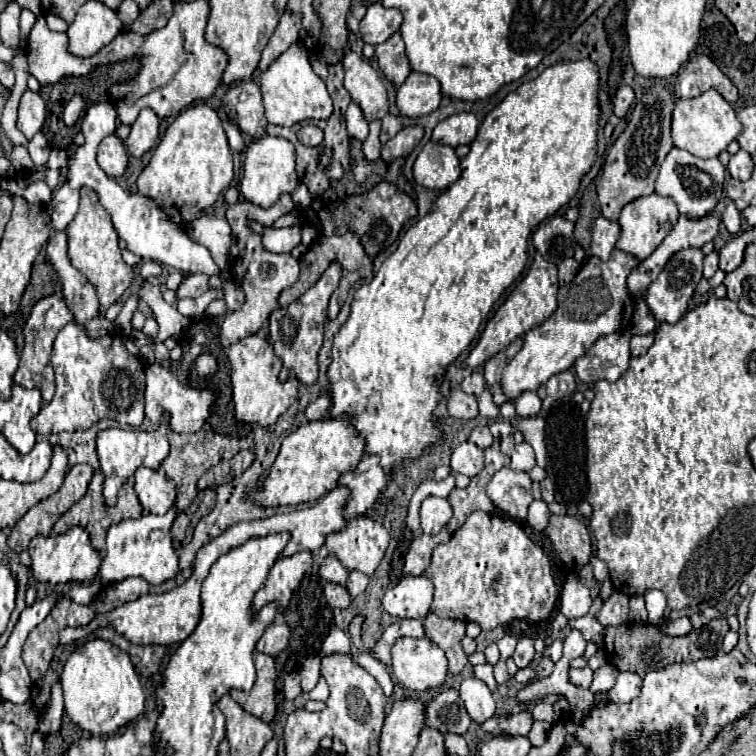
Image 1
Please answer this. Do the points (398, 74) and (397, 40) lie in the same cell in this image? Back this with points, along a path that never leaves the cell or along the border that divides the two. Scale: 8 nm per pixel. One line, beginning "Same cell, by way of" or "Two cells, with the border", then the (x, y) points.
Same cell, by way of (396, 57)

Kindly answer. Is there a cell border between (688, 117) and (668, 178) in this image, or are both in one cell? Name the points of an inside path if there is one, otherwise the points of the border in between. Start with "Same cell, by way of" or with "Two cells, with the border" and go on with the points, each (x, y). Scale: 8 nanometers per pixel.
Two cells, with the border (674, 146), (678, 147), (679, 149), (684, 149), (689, 153), (692, 153), (693, 155), (695, 155), (695, 157), (718, 158)

